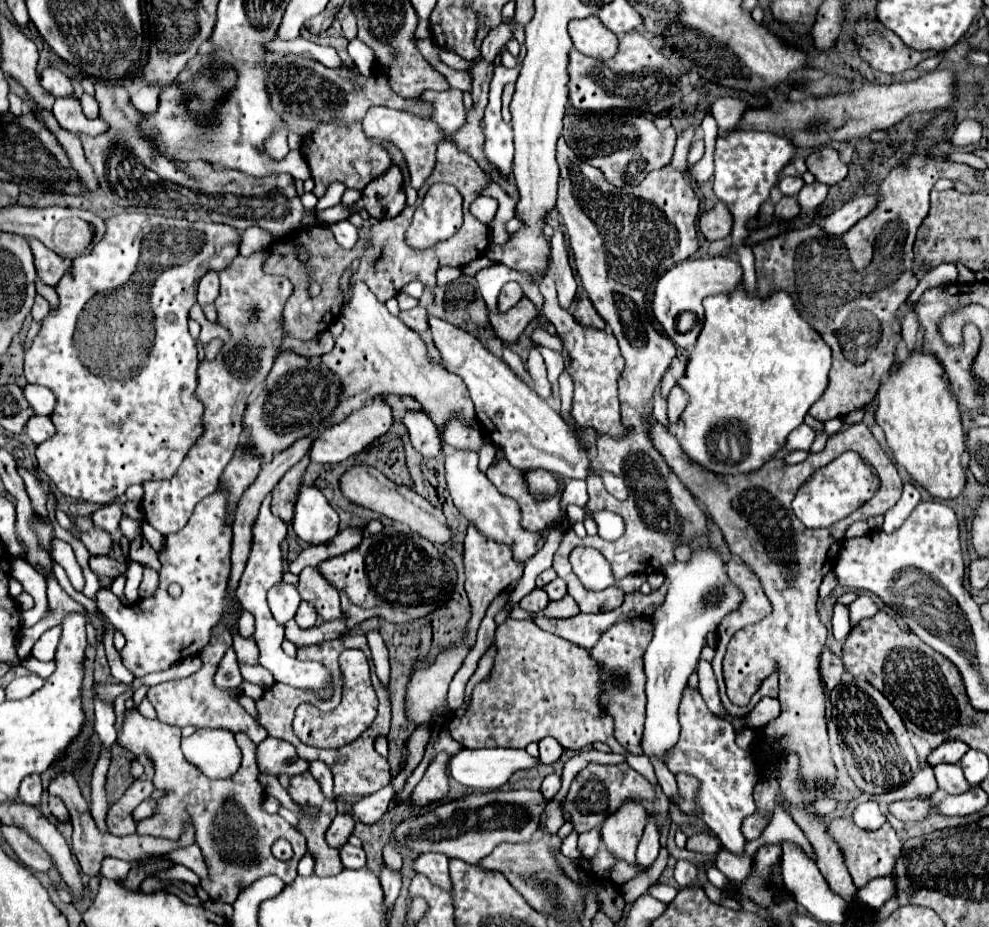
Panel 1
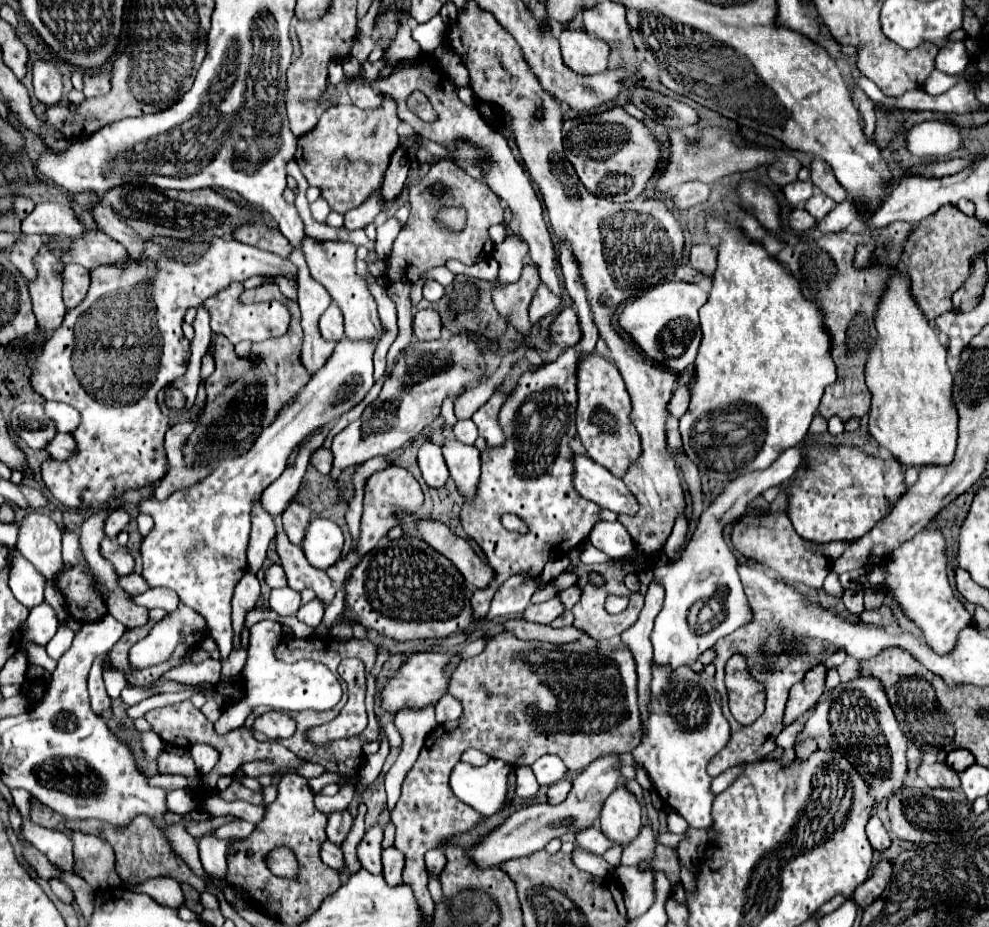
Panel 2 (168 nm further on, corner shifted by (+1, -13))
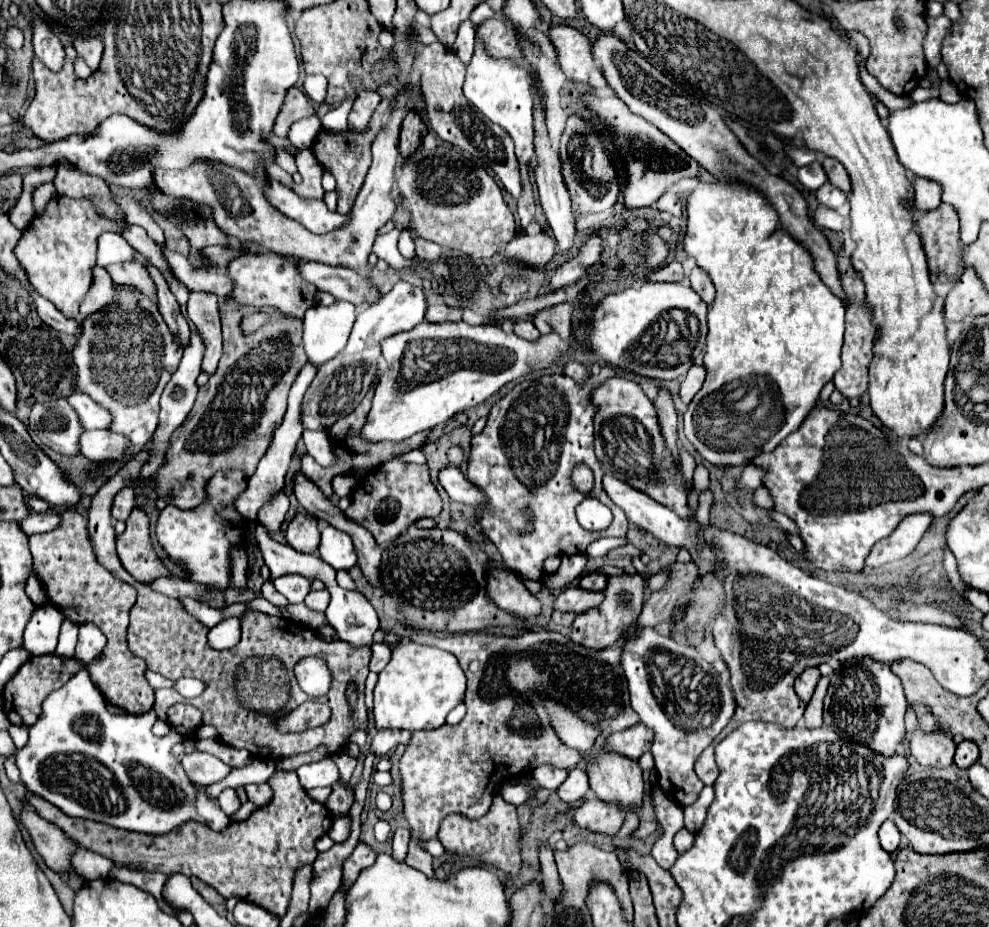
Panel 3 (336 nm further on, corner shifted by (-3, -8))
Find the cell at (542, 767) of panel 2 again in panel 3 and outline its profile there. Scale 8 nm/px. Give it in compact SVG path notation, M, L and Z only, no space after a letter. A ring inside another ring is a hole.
M540 764L538 768L532 770L534 780L538 782L538 786L548 788L548 790L556 790L568 776L568 770L558 768L554 764Z

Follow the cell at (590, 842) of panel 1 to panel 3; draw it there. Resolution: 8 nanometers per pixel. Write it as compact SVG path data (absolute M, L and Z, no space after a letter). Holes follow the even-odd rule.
M586 798L576 808L574 822L594 834L614 836L624 822L624 812L618 812L614 804L602 804L598 798Z

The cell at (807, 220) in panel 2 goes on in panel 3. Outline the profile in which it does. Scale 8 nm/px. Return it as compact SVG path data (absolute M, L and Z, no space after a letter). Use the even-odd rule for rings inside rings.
M818 206L814 212L814 224L818 228L828 228L828 230L838 232L842 228L842 222L844 222L844 218L836 210L830 210L826 206Z

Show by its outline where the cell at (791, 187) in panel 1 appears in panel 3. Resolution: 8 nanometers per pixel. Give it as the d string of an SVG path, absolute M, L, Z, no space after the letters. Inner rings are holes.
M816 160L804 168L798 168L798 180L804 188L808 190L818 190L828 178L826 178L826 172L822 172L822 164Z

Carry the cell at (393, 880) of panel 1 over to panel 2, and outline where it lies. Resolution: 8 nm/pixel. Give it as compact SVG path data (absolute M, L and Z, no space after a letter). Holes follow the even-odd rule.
M394 845L388 847L382 853L382 865L384 865L384 879L388 885L400 885L402 883L402 869L404 869L404 855Z

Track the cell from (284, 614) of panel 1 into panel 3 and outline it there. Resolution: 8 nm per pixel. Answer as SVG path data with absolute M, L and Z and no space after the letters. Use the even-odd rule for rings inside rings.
M294 574L274 578L274 586L282 596L288 598L290 604L304 602L306 594L310 592L310 580L306 580L304 576L294 576Z

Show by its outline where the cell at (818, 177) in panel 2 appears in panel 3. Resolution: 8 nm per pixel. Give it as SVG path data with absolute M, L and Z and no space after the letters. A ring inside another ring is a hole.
M824 158L822 160L822 168L824 168L830 184L834 184L836 188L840 188L842 192L850 192L850 178L848 178L846 170L842 168L842 164L838 164L838 160Z

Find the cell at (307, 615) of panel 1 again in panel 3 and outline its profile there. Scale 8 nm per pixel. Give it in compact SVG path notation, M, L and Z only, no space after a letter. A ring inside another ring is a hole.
M320 590L320 592L310 592L304 600L304 604L314 610L314 612L326 612L326 604L330 602L330 594L326 590Z

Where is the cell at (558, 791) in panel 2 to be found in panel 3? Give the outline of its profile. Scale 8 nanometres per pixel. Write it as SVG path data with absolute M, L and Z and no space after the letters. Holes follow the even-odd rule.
M574 768L574 770L570 770L568 778L558 786L556 792L558 792L558 796L560 796L564 802L574 804L574 802L582 800L588 790L590 790L590 788L588 788L588 776L586 776L586 772L580 770L580 768Z

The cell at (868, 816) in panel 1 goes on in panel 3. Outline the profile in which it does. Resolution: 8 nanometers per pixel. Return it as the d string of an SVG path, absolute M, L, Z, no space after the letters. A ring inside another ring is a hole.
M886 820L882 826L880 826L880 844L886 852L894 852L898 848L898 842L900 842L900 832L896 828L896 824L892 820Z

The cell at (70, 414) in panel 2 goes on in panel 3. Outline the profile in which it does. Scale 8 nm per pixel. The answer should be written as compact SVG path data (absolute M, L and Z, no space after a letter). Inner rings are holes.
M74 392L72 396L68 396L68 404L76 410L84 430L108 428L110 414L102 406L98 406L90 396L86 396L82 392Z

